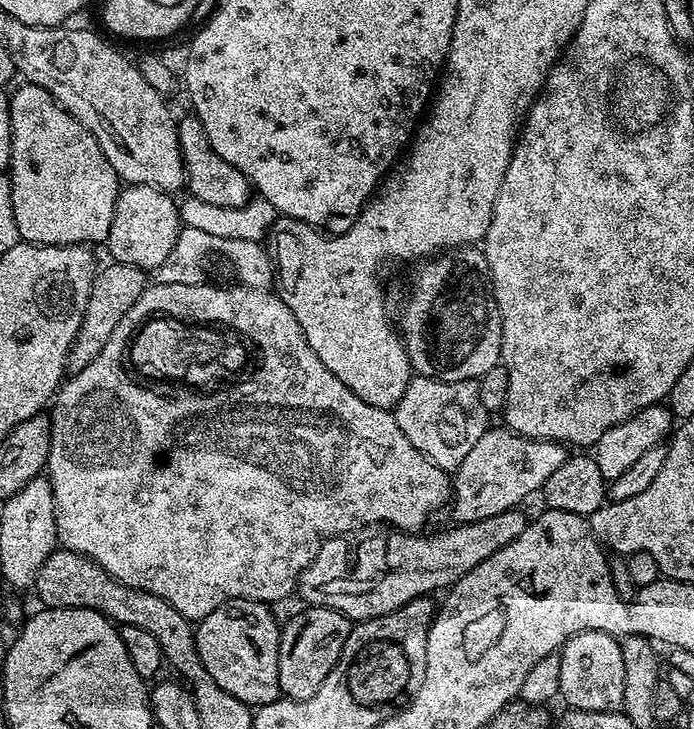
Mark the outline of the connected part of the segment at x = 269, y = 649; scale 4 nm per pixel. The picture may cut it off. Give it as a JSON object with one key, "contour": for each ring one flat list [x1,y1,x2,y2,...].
{"contour":[[229,600,195,625,196,645,202,666,226,690,244,704,259,706,281,699,278,682,278,654,281,625,276,625,267,603,262,600]]}

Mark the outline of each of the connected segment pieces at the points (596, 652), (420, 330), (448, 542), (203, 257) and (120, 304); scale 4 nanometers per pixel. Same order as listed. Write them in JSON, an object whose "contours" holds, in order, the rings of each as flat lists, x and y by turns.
{"contours":[[[586,630,570,637,558,655,562,666,560,696,568,703,569,709,578,712,621,711,625,671,621,641,617,637,598,630]],[[483,247,454,248,425,259,417,268,420,269,413,274,412,285,408,288,408,301,400,312,400,324,398,320,398,331,413,373,428,379,441,380,443,383,462,379,479,381,486,370,494,370,494,366,502,360,502,322,496,305,496,295,492,292,492,275]],[[513,510,469,524,456,524,437,536,420,536,424,534,413,534,408,530,384,530,381,531,384,532,381,536,368,536,357,544,351,544,347,535,336,536,320,547,310,566,306,566,306,570,300,575,298,596,305,600,305,605,313,608,333,608,352,622,385,616,411,600,418,599,419,596,428,596,439,588,451,588,453,584,466,578,466,574,474,570,474,566,486,562,490,554,498,554,502,546,510,546,510,542,514,542,514,538,522,534,525,523,526,517,520,510]],[[188,226,181,227,179,236,175,240,169,257,162,262,162,266,154,270,155,283,188,284,203,283,207,276,204,272,206,262,211,254,225,256,234,270,237,280,243,287,262,289,267,291,275,283,275,264,272,263,271,253,260,242,240,240,236,238,222,238,205,231]],[[108,262,105,268,103,265,97,271,90,286,90,302,86,302,86,314,82,314,82,326,78,326,78,334,68,352,66,368,69,373,73,374,82,370,98,356,102,351,102,346,109,341,114,326,117,326,118,322,125,317,126,312,130,310,134,302,137,302,149,284,149,273,138,266]]]}

